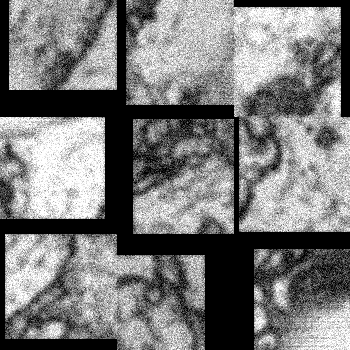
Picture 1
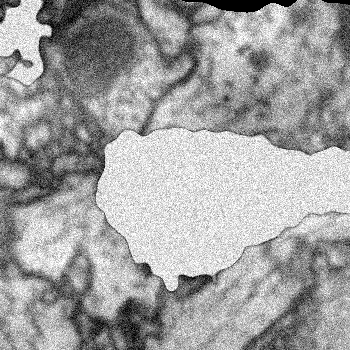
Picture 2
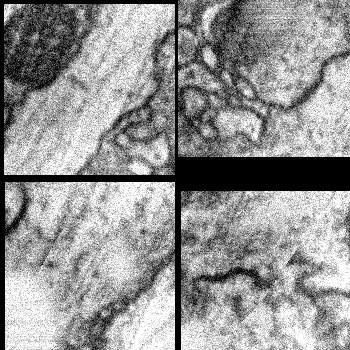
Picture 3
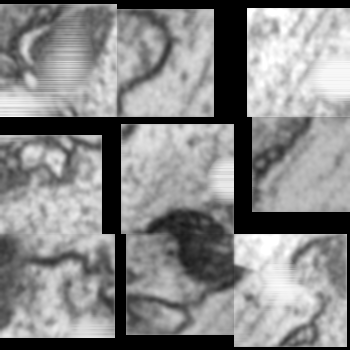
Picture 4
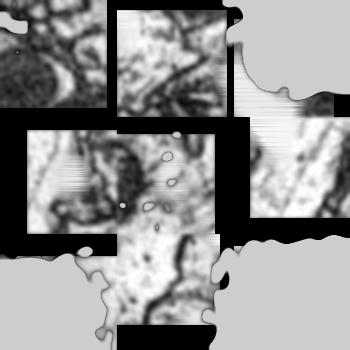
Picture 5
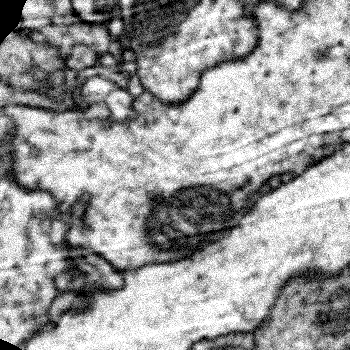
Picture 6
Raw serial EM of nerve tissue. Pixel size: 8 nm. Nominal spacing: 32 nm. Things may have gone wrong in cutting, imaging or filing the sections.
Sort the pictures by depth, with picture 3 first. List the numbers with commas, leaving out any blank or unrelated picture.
3, 4, 6, 5, 1, 2

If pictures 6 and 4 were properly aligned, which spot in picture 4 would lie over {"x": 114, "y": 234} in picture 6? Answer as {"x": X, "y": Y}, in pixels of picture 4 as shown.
{"x": 157, "y": 274}

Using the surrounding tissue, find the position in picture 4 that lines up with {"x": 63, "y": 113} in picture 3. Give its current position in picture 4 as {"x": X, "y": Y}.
{"x": 235, "y": 330}

